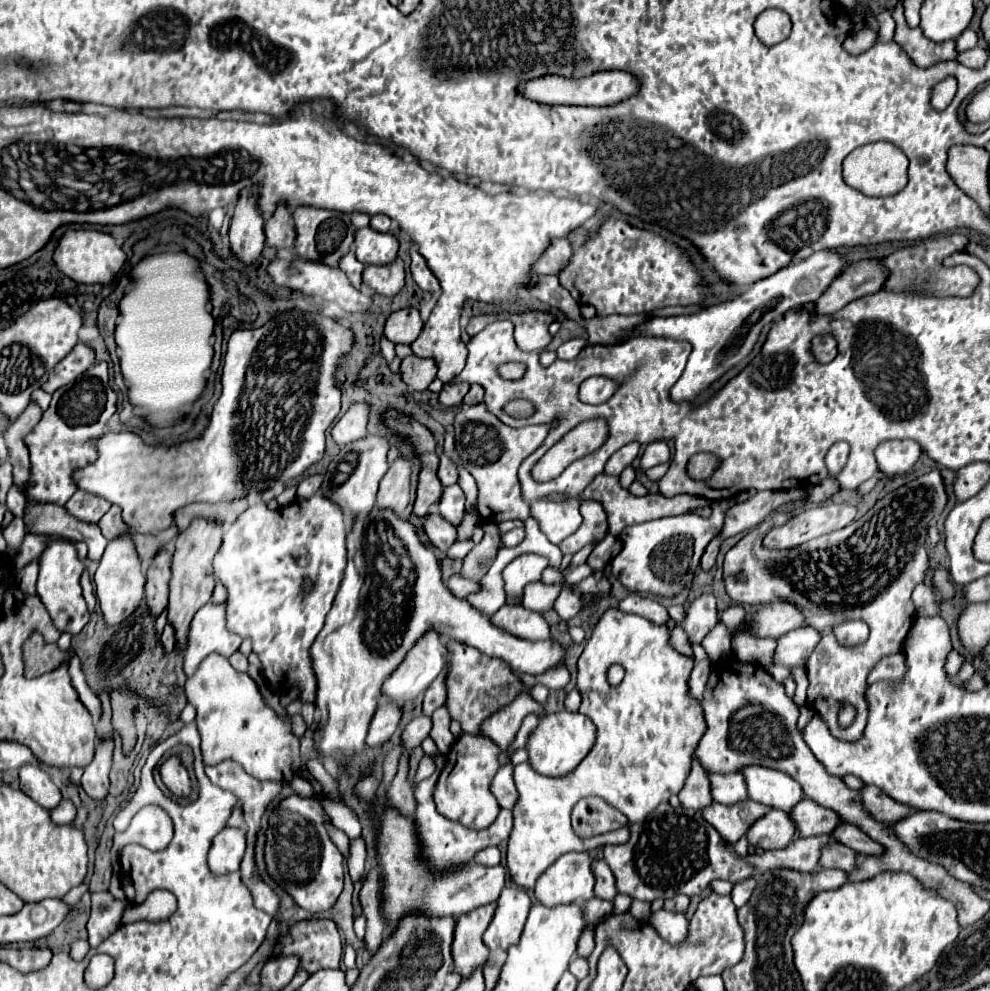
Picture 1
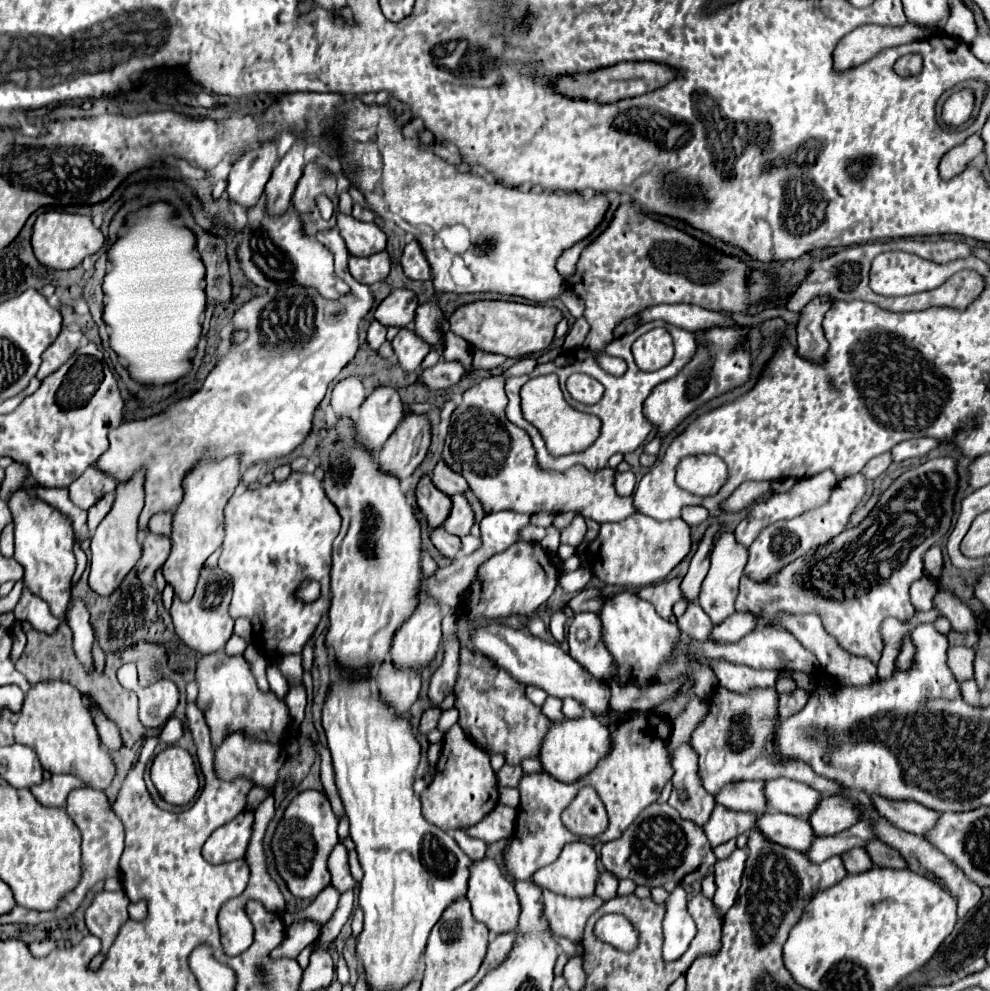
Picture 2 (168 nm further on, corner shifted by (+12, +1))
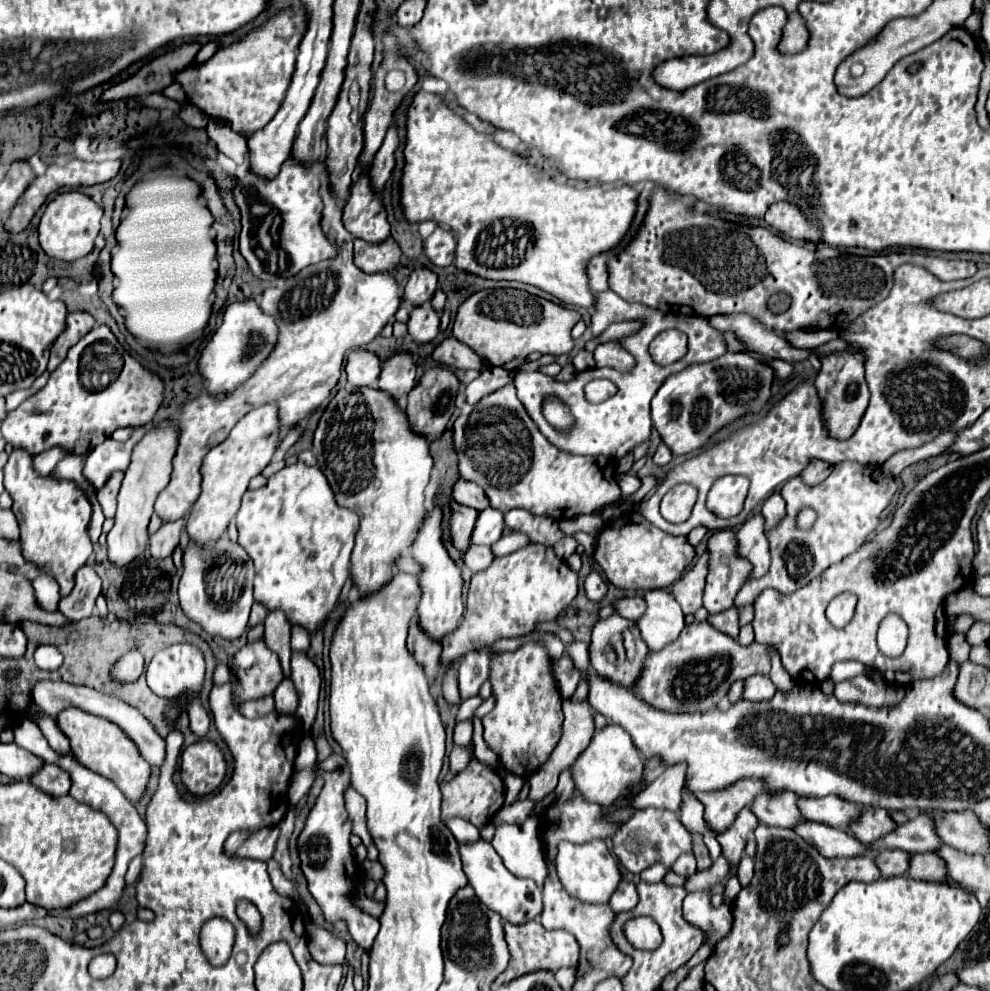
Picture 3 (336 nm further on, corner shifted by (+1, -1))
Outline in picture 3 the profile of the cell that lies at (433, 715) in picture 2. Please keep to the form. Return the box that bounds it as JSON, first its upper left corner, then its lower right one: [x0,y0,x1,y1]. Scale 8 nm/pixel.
[457,696,483,720]

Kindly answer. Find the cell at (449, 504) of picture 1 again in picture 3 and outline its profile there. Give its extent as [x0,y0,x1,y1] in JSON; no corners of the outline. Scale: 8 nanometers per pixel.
[471,508,505,546]

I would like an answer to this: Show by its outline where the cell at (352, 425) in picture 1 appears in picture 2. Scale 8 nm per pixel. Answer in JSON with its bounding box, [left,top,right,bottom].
[330,378,366,420]

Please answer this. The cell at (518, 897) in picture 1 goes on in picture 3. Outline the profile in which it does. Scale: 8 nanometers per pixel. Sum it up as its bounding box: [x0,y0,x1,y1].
[459,838,541,924]

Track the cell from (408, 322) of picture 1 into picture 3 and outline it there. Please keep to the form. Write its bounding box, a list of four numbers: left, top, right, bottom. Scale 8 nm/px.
[403,268,437,306]

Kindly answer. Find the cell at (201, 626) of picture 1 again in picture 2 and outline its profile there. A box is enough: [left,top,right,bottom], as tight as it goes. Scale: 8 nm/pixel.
[170,568,234,656]

